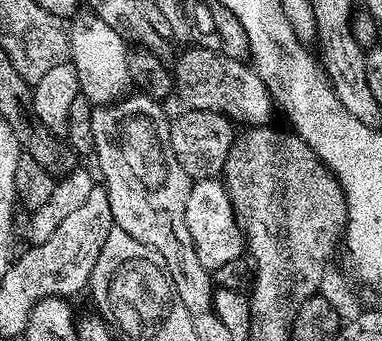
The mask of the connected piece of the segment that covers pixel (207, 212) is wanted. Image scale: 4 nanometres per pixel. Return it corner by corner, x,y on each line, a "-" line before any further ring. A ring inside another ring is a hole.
212,178
193,182
184,208
184,221
191,233
199,261
209,270
222,269
226,263
237,261
243,256
246,249
243,229
223,180

